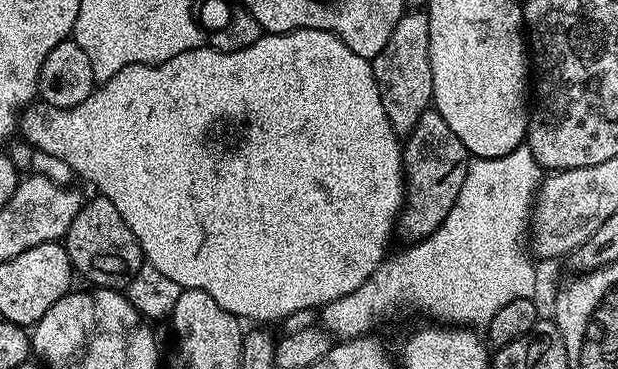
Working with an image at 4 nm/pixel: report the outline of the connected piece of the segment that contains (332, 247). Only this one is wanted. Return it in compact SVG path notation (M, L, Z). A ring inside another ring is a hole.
M298 28L294 32L263 34L256 43L248 46L248 50L221 52L215 48L203 46L188 50L184 54L176 54L176 58L168 58L162 64L124 66L124 70L120 70L112 78L101 81L94 91L88 94L88 98L84 98L84 102L80 102L74 108L57 108L45 102L35 102L23 108L20 113L20 136L23 136L31 144L31 149L43 151L44 154L50 154L57 160L64 161L78 180L79 178L87 180L95 188L93 191L97 195L108 198L108 202L112 202L112 206L116 206L116 210L120 210L120 218L124 218L124 222L128 222L132 234L136 234L136 238L140 242L145 263L160 270L160 274L164 274L165 277L172 278L172 281L178 283L182 289L199 288L204 290L204 294L216 298L216 302L220 302L220 306L224 306L224 310L228 310L233 316L237 316L243 321L270 322L266 320L275 320L275 322L281 322L286 316L298 310L306 311L309 308L318 310L325 304L332 303L346 294L351 294L352 290L356 290L361 283L369 278L383 257L387 255L386 239L390 235L392 237L395 235L398 214L402 211L402 205L406 199L406 173L402 165L404 144L398 133L394 131L392 122L388 122L388 114L384 114L384 102L380 98L380 90L374 77L373 63L360 58L360 54L352 54L352 50L348 50L348 46L344 46L340 37L324 30Z

